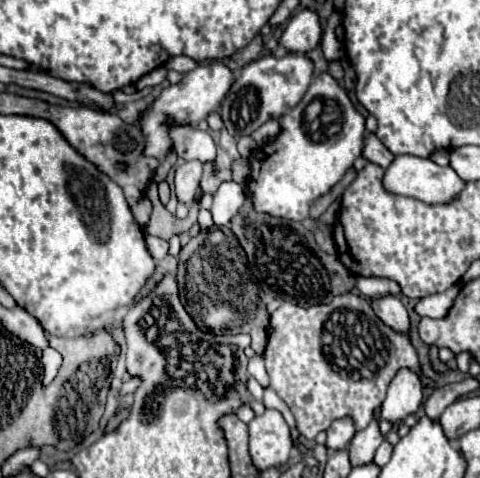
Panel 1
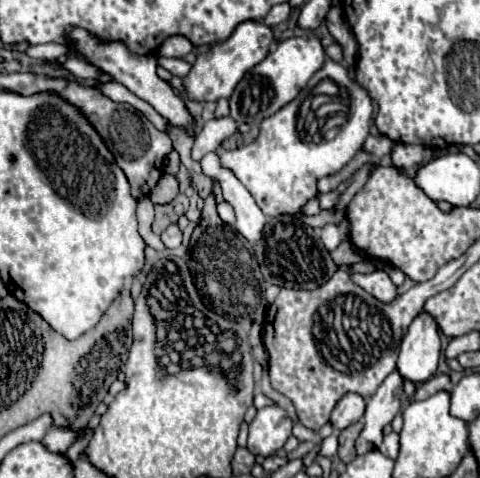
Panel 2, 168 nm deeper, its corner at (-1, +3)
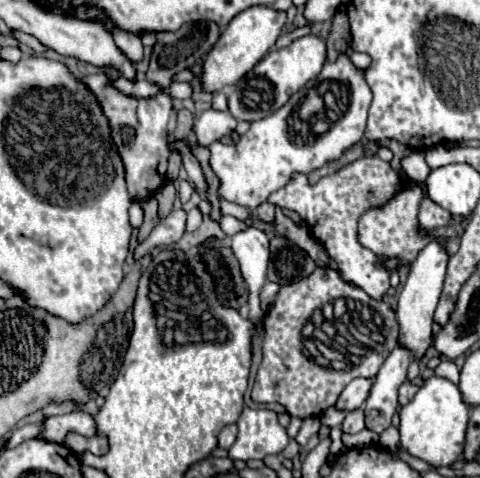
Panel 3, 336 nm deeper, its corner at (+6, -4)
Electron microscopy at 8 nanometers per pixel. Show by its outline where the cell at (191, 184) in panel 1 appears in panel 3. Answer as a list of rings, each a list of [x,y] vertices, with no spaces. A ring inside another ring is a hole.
[[[206,110],[196,118],[194,132],[198,138],[198,144],[210,146],[214,140],[220,140],[222,136],[228,136],[234,132],[238,120],[230,112],[218,112],[218,110]]]

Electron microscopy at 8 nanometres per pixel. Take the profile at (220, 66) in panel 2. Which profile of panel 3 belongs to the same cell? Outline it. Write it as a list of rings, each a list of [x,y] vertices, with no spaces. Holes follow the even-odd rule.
[[[264,4],[250,6],[240,14],[236,14],[204,62],[204,74],[202,74],[204,90],[218,92],[226,84],[236,84],[274,46],[284,24],[286,24],[286,12],[274,10]]]

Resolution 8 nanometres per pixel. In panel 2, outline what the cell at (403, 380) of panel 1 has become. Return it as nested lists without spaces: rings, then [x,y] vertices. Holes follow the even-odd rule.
[[[419,313],[403,337],[397,371],[403,381],[423,383],[431,379],[439,363],[439,331],[435,321]]]

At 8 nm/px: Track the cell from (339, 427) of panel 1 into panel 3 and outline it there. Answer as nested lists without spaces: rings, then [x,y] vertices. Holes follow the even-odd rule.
[[[354,378],[340,394],[336,408],[342,410],[352,410],[352,408],[360,408],[360,404],[366,402],[368,394],[372,388],[372,378]]]

